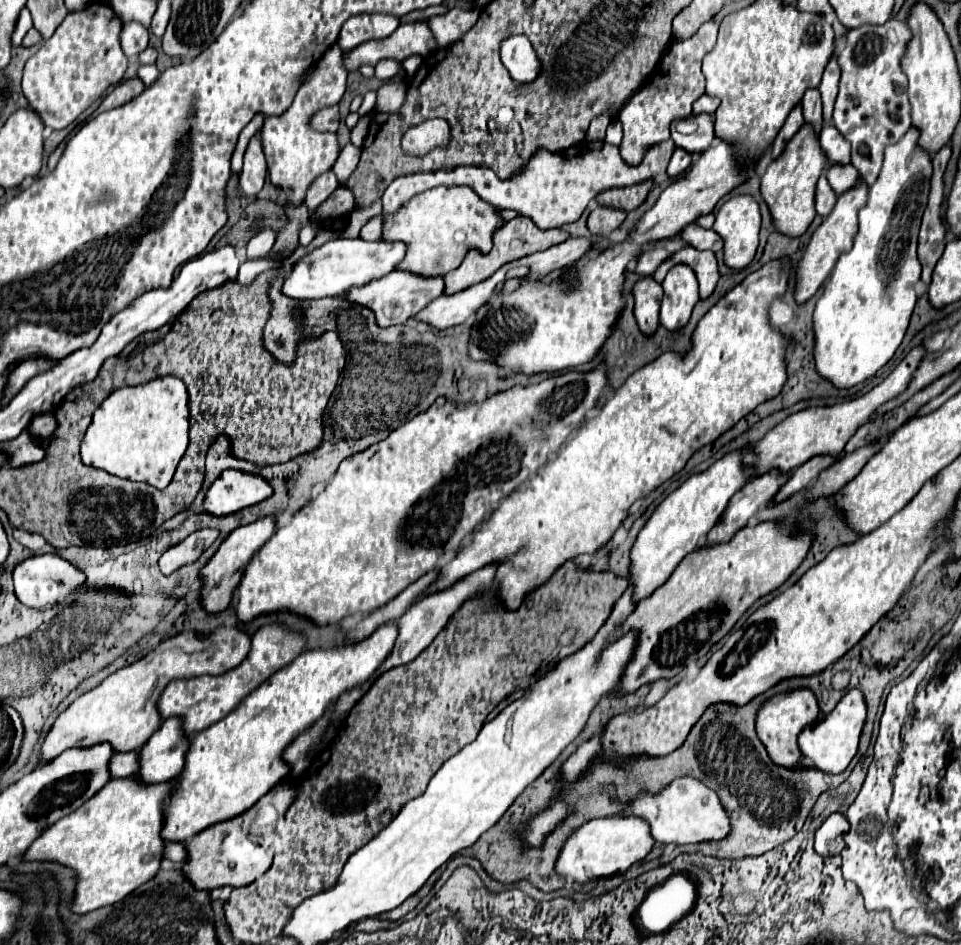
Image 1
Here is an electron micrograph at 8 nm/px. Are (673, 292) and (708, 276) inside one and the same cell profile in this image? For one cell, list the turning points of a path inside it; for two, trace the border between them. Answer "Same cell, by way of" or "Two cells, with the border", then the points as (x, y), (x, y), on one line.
Two cells, with the border (661, 283), (672, 266), (681, 263), (691, 266), (699, 282), (700, 299)

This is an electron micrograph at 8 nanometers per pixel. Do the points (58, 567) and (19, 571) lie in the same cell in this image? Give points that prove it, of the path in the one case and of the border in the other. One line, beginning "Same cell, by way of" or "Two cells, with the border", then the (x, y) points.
Same cell, by way of (38, 569)

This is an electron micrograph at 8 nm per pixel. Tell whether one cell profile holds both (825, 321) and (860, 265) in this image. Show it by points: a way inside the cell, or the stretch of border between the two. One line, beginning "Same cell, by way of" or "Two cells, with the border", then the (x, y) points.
Same cell, by way of (837, 286)

